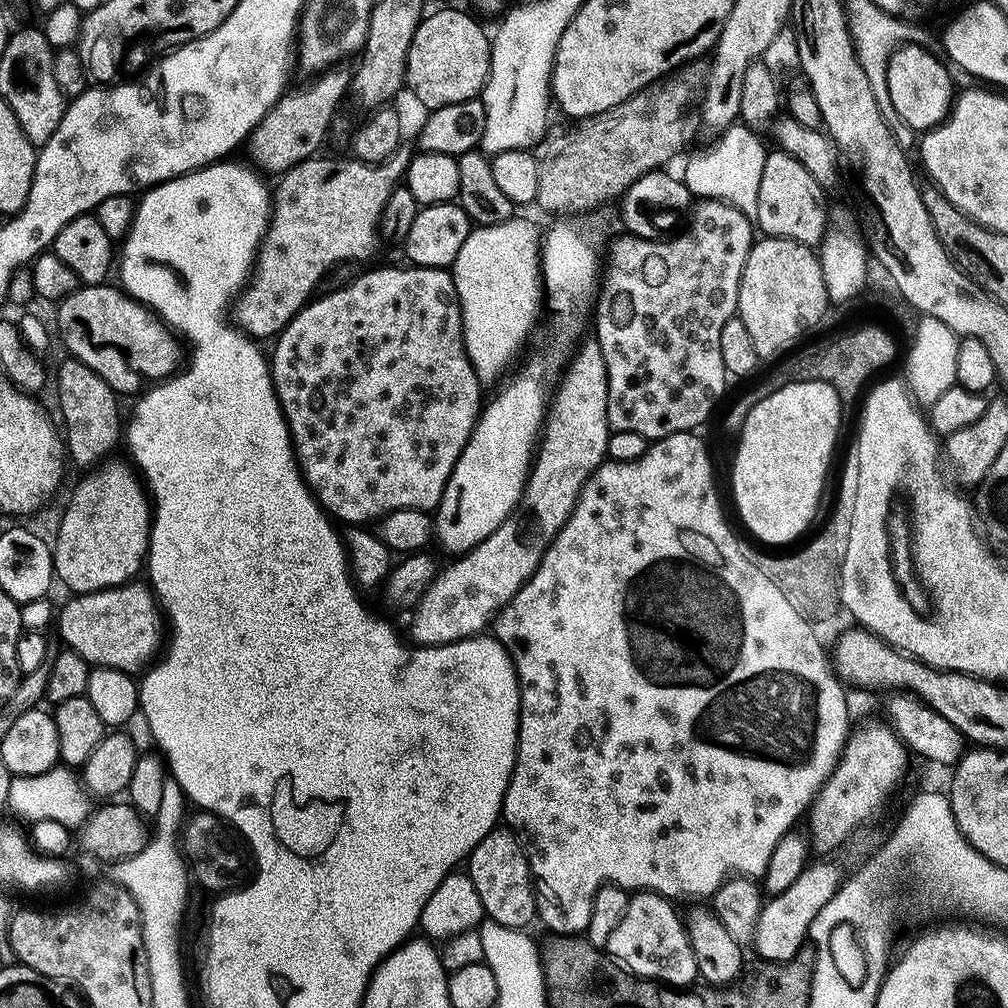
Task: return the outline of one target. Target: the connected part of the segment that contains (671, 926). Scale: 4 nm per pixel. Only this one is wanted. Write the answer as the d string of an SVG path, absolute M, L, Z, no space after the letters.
M637 891L629 895L626 914L610 934L606 952L616 959L619 967L637 978L663 982L665 985L687 989L697 983L696 955L690 946L688 929L682 916L676 913L677 905L656 892Z

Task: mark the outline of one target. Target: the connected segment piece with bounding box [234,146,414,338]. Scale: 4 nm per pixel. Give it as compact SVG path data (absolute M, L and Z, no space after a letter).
M401 146L387 160L378 164L366 164L355 158L313 158L298 162L277 179L280 181L277 182L276 188L274 184L272 192L272 214L264 238L260 241L260 251L256 253L252 275L234 300L235 323L247 335L253 338L279 336L280 331L296 317L297 312L309 303L310 297L317 291L315 288L319 286L320 279L331 268L336 268L347 260L368 260L375 254L380 215L384 213L392 189L397 187L413 155L413 149Z

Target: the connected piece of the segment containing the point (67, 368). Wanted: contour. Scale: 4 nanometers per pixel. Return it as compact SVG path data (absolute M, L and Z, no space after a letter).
M64 358L61 362L60 369L54 372L54 384L55 380L56 392L60 395L60 416L65 424L62 436L66 441L67 455L71 463L73 460L78 467L84 468L80 470L95 469L113 455L116 443L122 440L122 416L120 420L117 393L101 376L94 374L90 366L71 358Z

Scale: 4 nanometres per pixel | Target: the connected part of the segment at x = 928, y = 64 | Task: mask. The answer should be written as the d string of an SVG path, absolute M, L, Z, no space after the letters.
M904 44L897 48L897 50L889 58L888 66L888 86L889 96L894 104L894 109L901 115L909 127L915 130L927 130L941 124L952 111L952 102L954 99L954 81L952 73L946 67L944 69L945 61L935 56L935 51L922 48L919 44Z

